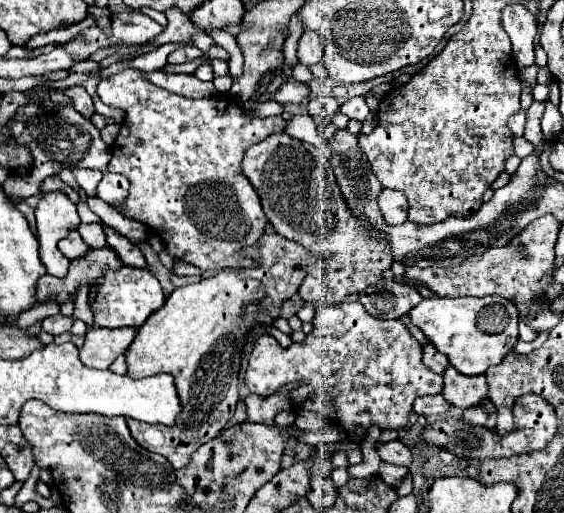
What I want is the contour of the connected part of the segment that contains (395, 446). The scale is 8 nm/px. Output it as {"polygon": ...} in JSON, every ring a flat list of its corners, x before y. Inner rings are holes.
{"polygon":[[392,440,392,442,376,442,376,452,380,454,380,458,388,464,396,464,396,466,412,466,412,452,408,446,404,446,400,440]]}

